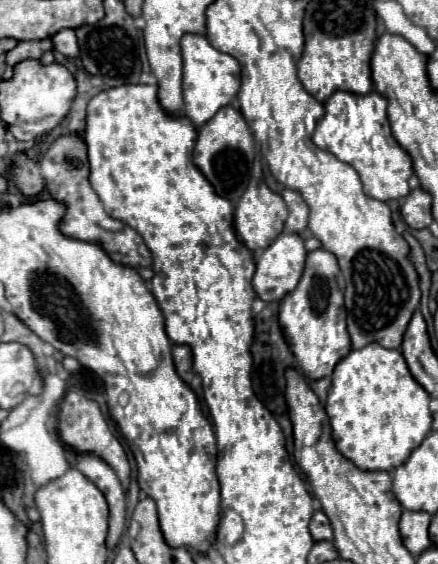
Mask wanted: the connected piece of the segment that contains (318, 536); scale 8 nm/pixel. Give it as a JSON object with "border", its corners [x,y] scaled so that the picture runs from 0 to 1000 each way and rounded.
{"border":[[[724,902],[715,910],[715,917],[705,924],[705,941],[719,959],[756,959],[760,956],[760,938],[751,931],[751,920],[733,902]]]}

